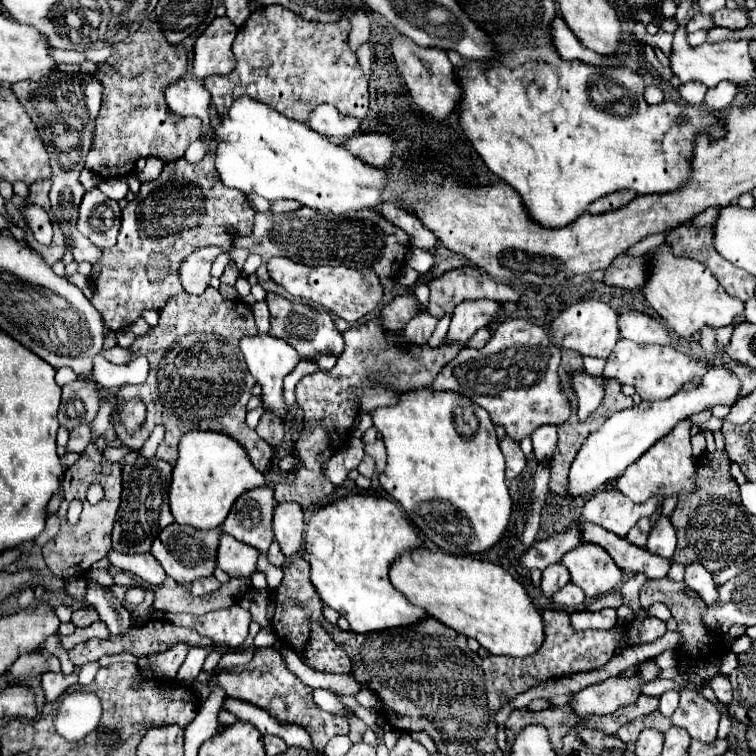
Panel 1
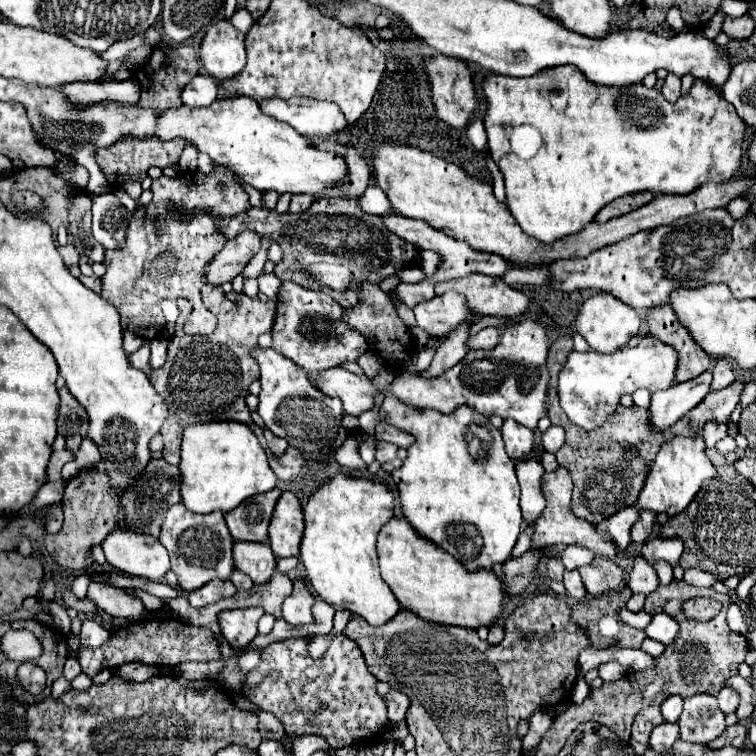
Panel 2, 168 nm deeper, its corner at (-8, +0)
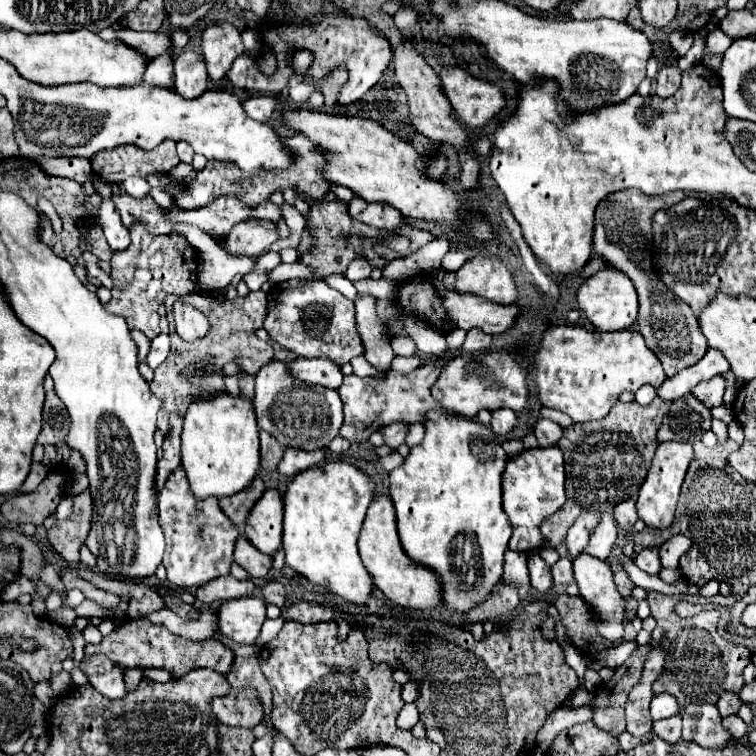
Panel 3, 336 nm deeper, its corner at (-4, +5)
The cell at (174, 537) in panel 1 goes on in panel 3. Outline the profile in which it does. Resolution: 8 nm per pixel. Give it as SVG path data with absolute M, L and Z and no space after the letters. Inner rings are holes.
M182 467L172 471L164 489L160 491L158 515L160 527L166 537L162 563L166 567L170 585L180 589L196 589L216 577L230 573L234 543L242 531L222 513L216 497L194 499L186 479L186 471Z

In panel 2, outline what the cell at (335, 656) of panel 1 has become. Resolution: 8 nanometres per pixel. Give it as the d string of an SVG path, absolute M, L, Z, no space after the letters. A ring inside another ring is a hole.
M344 634L336 636L328 648L328 652L314 660L310 658L306 650L304 638L288 638L276 644L276 650L272 654L262 654L260 668L254 668L246 674L242 682L242 694L250 698L260 710L272 712L286 728L288 734L316 734L322 736L332 748L344 748L352 744L372 742L376 736L382 736L388 724L386 718L386 706L380 694L376 694L376 678L366 668L364 656L356 642L348 640Z

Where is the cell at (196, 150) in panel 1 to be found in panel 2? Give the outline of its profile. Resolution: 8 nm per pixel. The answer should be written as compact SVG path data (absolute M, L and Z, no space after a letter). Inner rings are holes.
M186 146L184 148L184 152L182 152L182 156L180 156L180 162L178 162L178 166L184 170L184 172L192 172L192 170L196 170L196 164L198 164L198 150L194 148L194 146Z

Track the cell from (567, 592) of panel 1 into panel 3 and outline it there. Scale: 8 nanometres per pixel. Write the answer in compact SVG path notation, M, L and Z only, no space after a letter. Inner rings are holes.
M560 557L552 567L552 579L554 585L570 585L574 581L574 573L572 573L572 561L568 557Z

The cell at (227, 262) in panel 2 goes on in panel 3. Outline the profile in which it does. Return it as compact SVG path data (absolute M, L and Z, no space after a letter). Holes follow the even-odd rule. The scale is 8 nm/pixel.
M246 219L232 227L226 237L226 251L232 255L246 255L258 257L260 253L268 251L268 247L278 241L278 231L274 221L264 219Z

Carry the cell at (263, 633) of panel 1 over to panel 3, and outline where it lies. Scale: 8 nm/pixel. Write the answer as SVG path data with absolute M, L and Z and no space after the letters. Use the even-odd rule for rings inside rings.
M260 597L230 599L218 607L218 625L224 637L252 645L266 621L266 605Z

